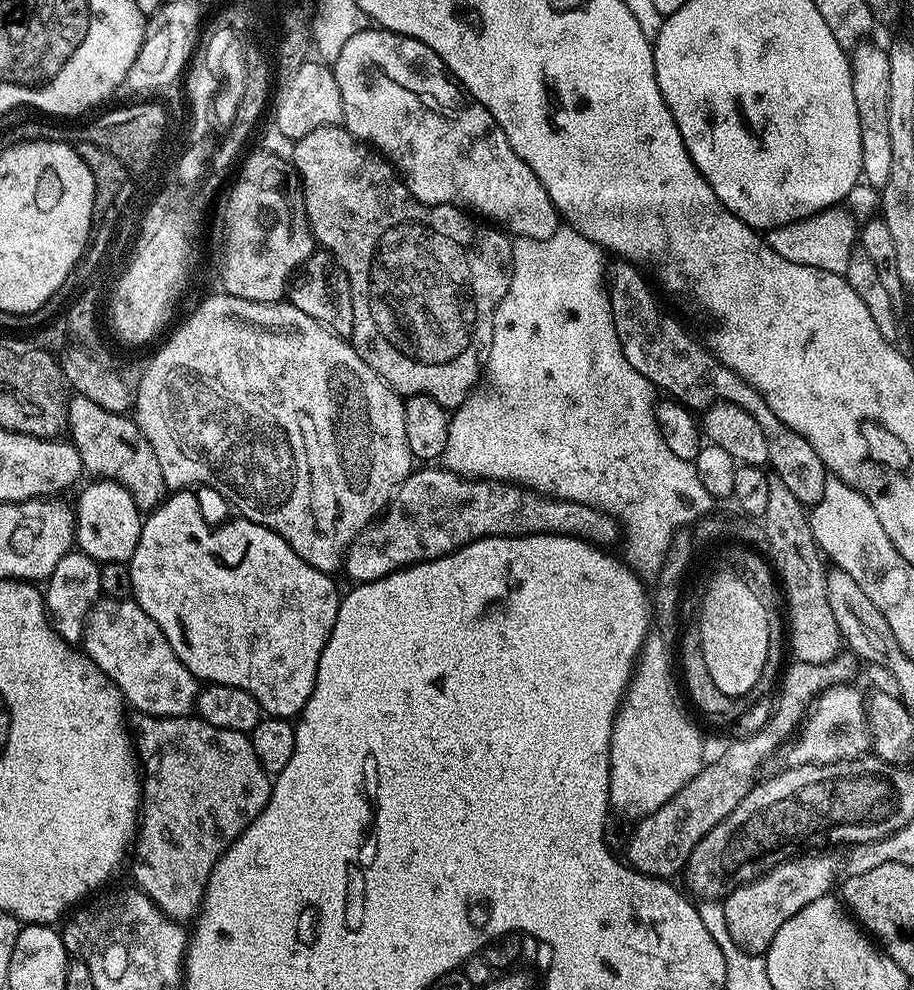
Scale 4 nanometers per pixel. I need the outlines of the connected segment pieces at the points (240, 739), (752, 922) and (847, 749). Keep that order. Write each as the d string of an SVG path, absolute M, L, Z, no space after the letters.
M133 711L130 716L130 736L134 741L136 759L142 773L142 783L138 788L140 793L140 815L134 837L136 857L132 860L132 876L136 879L134 884L137 889L149 896L167 917L177 923L184 924L187 923L186 920L193 921L199 915L204 902L204 891L208 889L212 871L217 862L224 856L224 852L260 817L260 812L266 806L266 802L272 799L273 781L270 779L269 773L265 772L258 762L258 754L254 754L252 741L245 733L222 730L218 726L200 719L199 715L196 714L158 717L147 716L146 713Z
M826 853L817 856L797 855L790 860L769 868L767 872L750 880L723 897L724 924L726 935L734 938L734 942L744 952L753 954L767 953L774 942L774 934L782 930L782 926L798 910L810 906L818 898L829 895L833 891L832 883L836 880L836 860Z
M851 683L834 684L808 705L798 728L798 735L791 741L793 744L787 761L789 765L846 764L869 755L873 742L868 726L866 696L852 687Z

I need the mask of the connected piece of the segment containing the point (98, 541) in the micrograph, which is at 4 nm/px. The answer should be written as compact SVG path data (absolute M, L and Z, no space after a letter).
M95 479L80 494L76 504L76 546L99 564L131 560L134 550L142 542L142 513L132 495L116 480Z

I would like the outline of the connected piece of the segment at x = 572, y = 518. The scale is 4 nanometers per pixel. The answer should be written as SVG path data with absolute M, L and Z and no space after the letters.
M420 466L401 482L382 515L373 520L367 528L356 533L356 537L352 539L342 557L342 572L345 572L352 582L377 580L400 568L419 564L422 560L437 560L439 556L455 552L457 548L472 541L481 540L485 536L540 535L542 533L572 535L596 547L610 548L617 542L620 529L622 532L622 524L615 515L582 508L570 501L541 496L523 485L501 480L463 477L443 466Z

